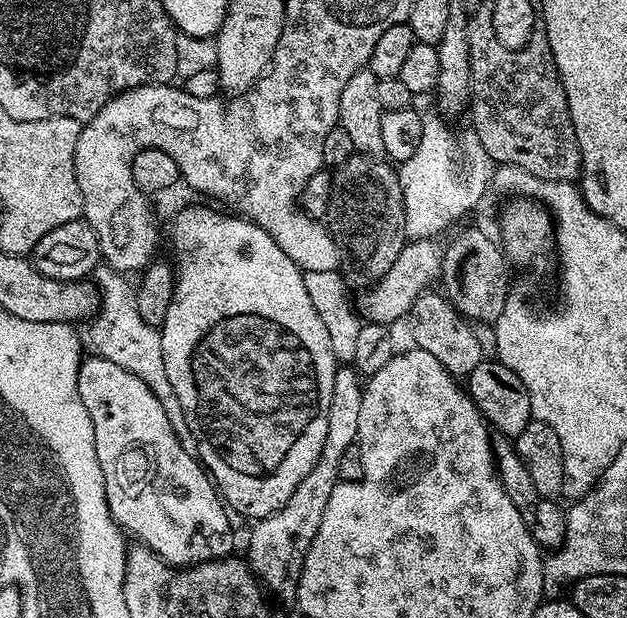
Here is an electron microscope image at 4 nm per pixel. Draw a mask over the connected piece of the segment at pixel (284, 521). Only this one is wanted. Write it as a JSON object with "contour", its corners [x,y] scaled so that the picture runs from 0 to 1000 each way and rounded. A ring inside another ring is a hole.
{"contour":[[[560,591],[537,592],[526,642],[526,675],[520,675],[520,714],[514,714],[514,733],[507,746],[501,746],[501,759],[488,765],[475,791],[469,791],[469,804],[463,804],[463,811],[456,811],[456,817],[450,817],[443,830],[431,830],[400,848],[392,909],[402,919],[404,930],[429,958],[466,960],[472,955],[485,919],[485,903],[501,875],[501,862],[507,862],[507,850],[514,850],[514,830],[520,830],[526,798],[533,798],[536,783],[544,780],[539,752],[544,749],[545,733],[569,715],[571,675],[577,670],[579,641],[581,626],[568,595]]]}

